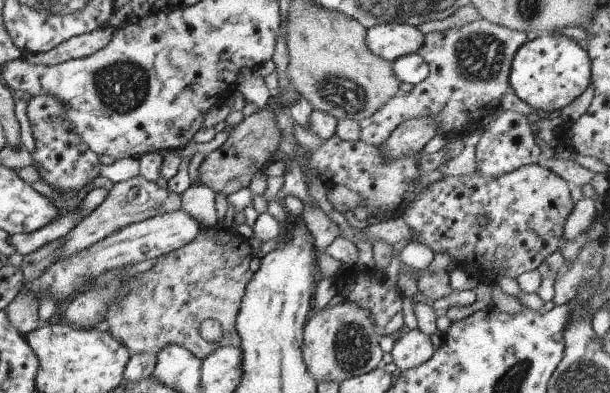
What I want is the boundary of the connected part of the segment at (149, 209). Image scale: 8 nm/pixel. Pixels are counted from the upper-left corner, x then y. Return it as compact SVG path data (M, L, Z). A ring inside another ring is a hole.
M138 174L127 181L115 183L105 201L87 217L84 217L76 228L73 228L64 238L63 253L58 259L71 257L73 254L96 244L99 240L110 236L125 226L137 223L150 217L179 211L181 195L168 189L158 187L155 182L149 181Z

